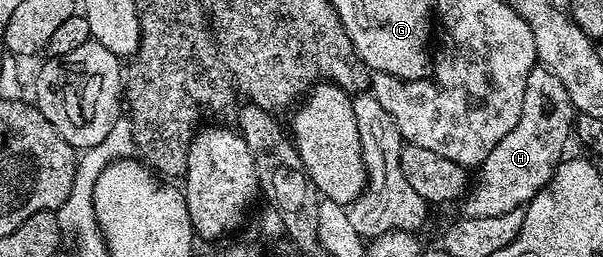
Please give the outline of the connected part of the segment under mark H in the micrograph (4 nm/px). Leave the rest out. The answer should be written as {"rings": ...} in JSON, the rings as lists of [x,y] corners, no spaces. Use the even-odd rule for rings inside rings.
{"rings":[[[537,63],[530,75],[526,75],[526,92],[522,94],[522,115],[518,115],[518,124],[478,166],[480,178],[477,181],[475,178],[470,192],[463,198],[463,216],[484,219],[489,215],[506,215],[506,211],[524,209],[534,199],[534,195],[538,195],[538,191],[545,189],[560,162],[565,160],[564,148],[568,145],[568,136],[573,136],[577,116],[575,107],[570,103],[570,95],[566,95],[566,87],[562,87],[558,75]]]}

